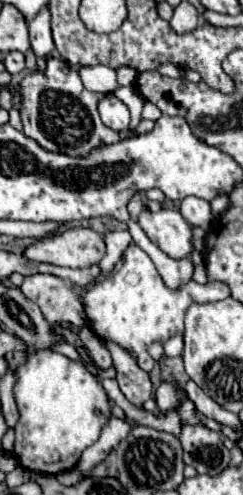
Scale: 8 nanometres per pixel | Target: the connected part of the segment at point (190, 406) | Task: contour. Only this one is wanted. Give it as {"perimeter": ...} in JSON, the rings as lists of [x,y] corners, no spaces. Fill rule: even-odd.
{"perimeter":[[[188,399],[188,401],[184,401],[180,407],[178,407],[178,415],[180,415],[180,421],[184,423],[184,421],[196,421],[198,423],[198,419],[196,419],[196,411],[194,411],[194,403]]]}

